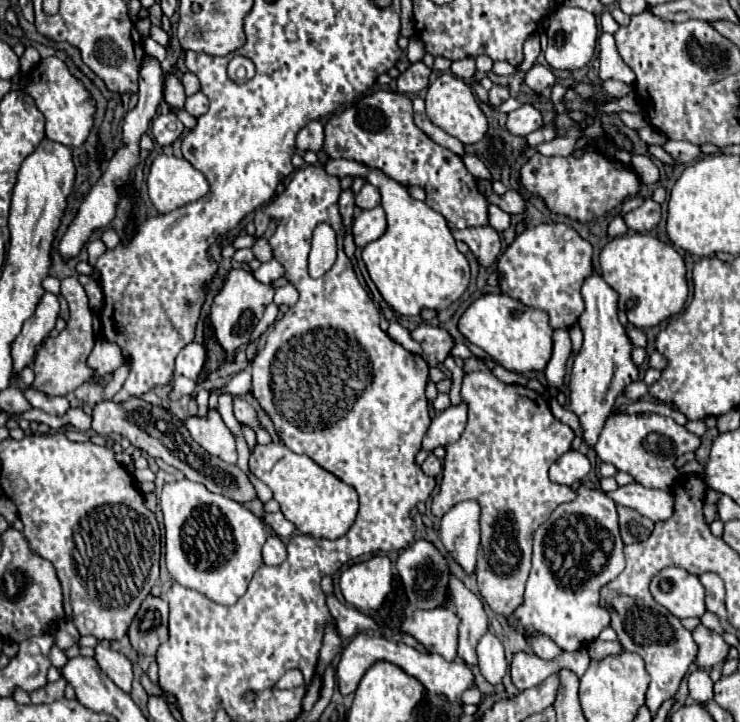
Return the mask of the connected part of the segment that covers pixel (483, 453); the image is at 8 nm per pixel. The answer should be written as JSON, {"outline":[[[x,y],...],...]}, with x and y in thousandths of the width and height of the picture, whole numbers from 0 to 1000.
{"outline":[[[638,494],[627,500],[627,528],[624,528],[624,553],[635,558],[635,575],[632,589],[624,605],[603,616],[603,633],[600,633],[600,652],[597,652],[597,669],[595,683],[584,691],[584,713],[597,716],[614,697],[638,691],[649,699],[649,780],[643,788],[646,799],[646,816],[654,827],[654,832],[662,838],[668,849],[689,852],[700,835],[705,835],[708,810],[716,794],[716,769],[719,769],[719,741],[722,735],[746,713],[746,708],[770,691],[776,691],[776,680],[759,672],[751,672],[741,663],[741,647],[762,630],[776,608],[776,597],[754,583],[743,564],[741,553],[730,544],[716,542],[708,533],[684,533],[673,528],[662,511],[654,506],[651,497]]]}

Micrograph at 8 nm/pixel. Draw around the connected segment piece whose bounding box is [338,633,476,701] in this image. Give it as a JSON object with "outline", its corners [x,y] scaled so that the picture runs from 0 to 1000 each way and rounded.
{"outline":[[[486,877],[465,899],[462,913],[457,918],[457,952],[459,952],[459,960],[462,963],[478,960],[484,946],[486,946],[486,940],[489,940],[489,935],[497,929],[500,921],[505,921],[511,916],[524,916],[524,918],[538,921],[546,932],[551,932],[554,938],[565,940],[576,952],[576,957],[589,960],[589,963],[600,963],[605,971],[616,971],[616,968],[622,968],[622,963],[630,954],[643,952],[641,932],[627,916],[603,916],[592,904],[570,904],[562,896],[554,896],[554,893],[549,893],[543,888],[524,888],[524,885],[511,882],[511,880],[500,882],[497,877]]]}

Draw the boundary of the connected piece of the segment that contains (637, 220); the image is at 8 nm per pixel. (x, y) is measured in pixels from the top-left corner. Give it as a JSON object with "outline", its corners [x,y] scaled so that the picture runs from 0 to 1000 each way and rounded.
{"outline":[[[873,276],[862,289],[851,292],[851,295],[843,295],[841,303],[851,317],[857,317],[862,323],[870,323],[870,320],[878,320],[889,312],[892,298],[895,298],[892,284],[884,276]]]}

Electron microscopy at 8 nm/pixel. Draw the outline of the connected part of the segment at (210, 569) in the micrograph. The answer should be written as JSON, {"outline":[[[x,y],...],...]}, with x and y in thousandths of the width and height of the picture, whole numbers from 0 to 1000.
{"outline":[[[251,661],[222,672],[216,686],[216,702],[222,711],[224,733],[224,785],[235,805],[246,813],[278,824],[281,830],[297,838],[316,838],[332,821],[341,796],[354,783],[354,755],[362,744],[362,735],[354,722],[341,708],[330,705],[324,697],[303,686],[286,683],[273,669],[257,666]]]}

